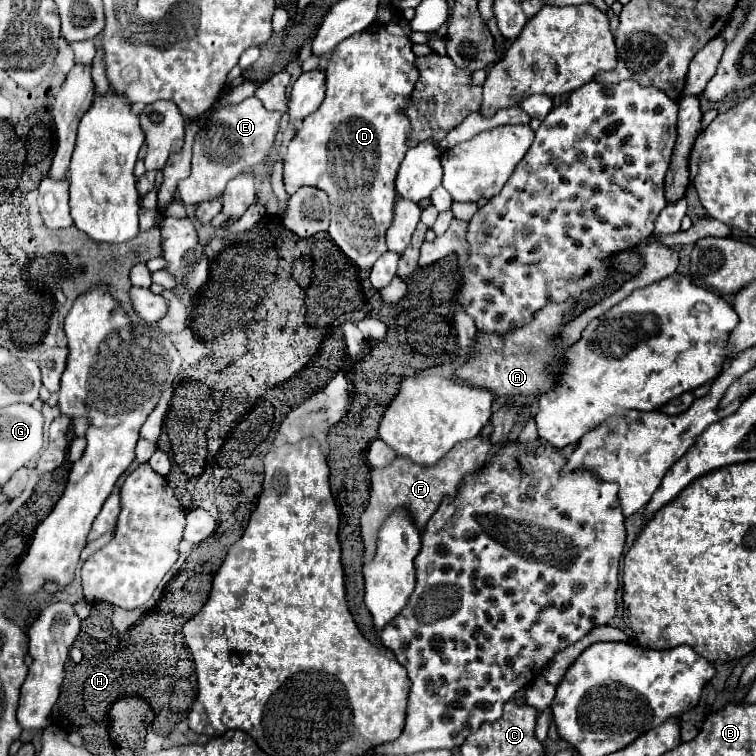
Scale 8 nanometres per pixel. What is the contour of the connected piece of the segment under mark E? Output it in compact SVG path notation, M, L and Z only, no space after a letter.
M247 97L239 105L225 105L205 119L195 135L191 175L177 187L185 205L197 205L203 201L219 199L227 183L243 173L251 173L257 165L265 163L279 133L283 113L267 111L257 97Z

